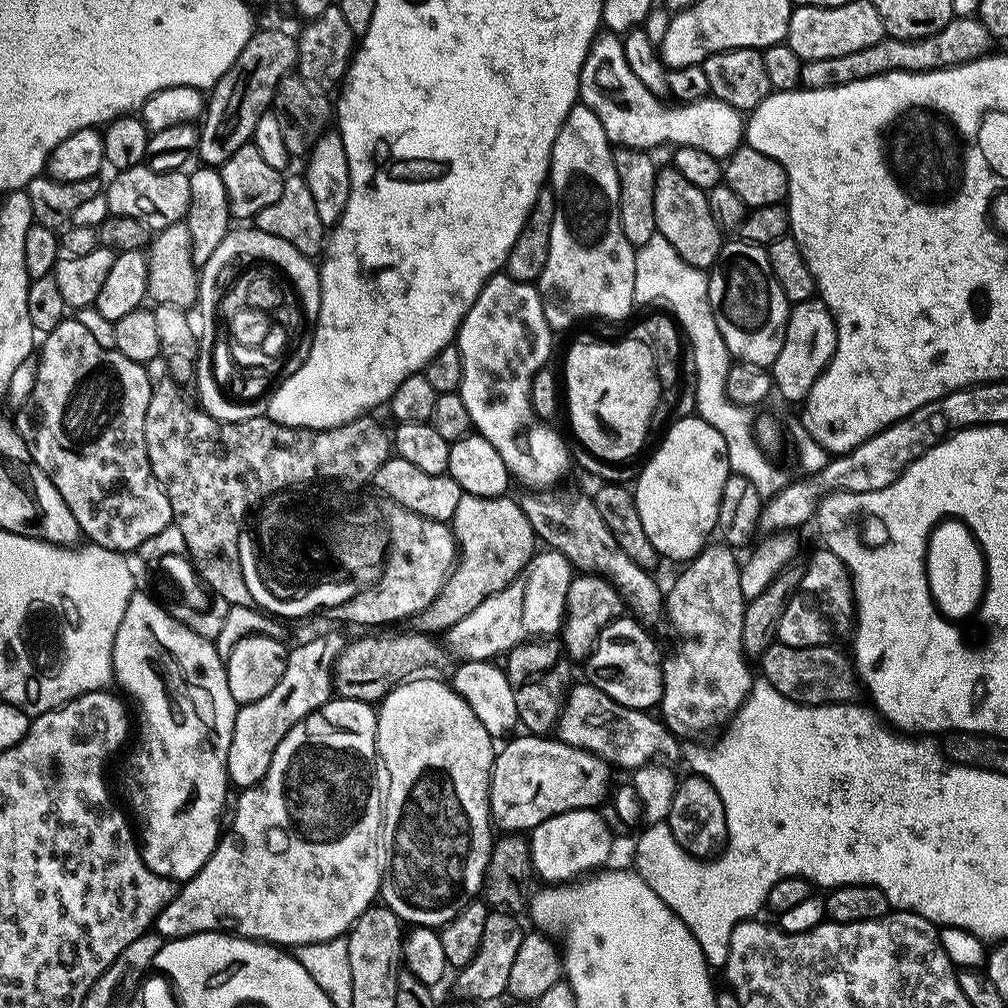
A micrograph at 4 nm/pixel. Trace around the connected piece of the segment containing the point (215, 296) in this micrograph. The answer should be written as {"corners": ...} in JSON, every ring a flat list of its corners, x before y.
{"corners":[[255,226,236,227,226,234,226,238,222,238,221,244,214,249,214,254,210,254,210,258,206,258,206,262,199,265,200,289,194,305,194,312,197,312,204,320,210,319,211,316,215,317,222,299,220,275,232,263,240,262,243,256,246,256,250,262,254,262,257,256,261,256,265,265,280,269,288,277,289,284,296,289,296,295,300,298,305,321,314,322,318,318,318,310,322,306,322,286,320,285,322,272,317,261,311,256,294,250,294,246,290,246,290,242,285,242,283,238,274,238,274,234,266,234]]}

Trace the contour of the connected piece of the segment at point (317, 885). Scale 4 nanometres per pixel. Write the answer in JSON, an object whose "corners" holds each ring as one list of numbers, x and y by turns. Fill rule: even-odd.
{"corners":[[333,698,327,700,318,712,312,712,289,730,286,738,278,742,278,750,274,750,274,758,270,762,270,770,266,770,259,785,240,792,236,816,230,820,230,826,236,831,232,848,227,848,227,843,224,842,217,844,216,851,210,854,202,870,198,870,196,876,183,881,179,885,176,897,158,914,154,928,165,941,181,940,183,936,197,936,200,932,223,930,228,934,247,936,253,940,262,940,277,946,317,944,332,940,336,936,344,936,355,924,357,918,377,903,380,885,384,883,386,875,386,833,384,831,386,777,376,749,376,713,377,709,369,701]]}

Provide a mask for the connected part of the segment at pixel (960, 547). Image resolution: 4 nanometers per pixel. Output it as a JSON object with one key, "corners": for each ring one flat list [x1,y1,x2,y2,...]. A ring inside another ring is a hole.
{"corners":[[944,516,944,524,936,524,936,528,928,528,928,540,924,540,924,576,928,576,928,584,932,584,932,576,936,576,936,588,928,588,928,604,936,604,936,616,944,620,944,624,956,624,956,632,968,632,968,644,972,644,972,636,976,636,976,620,980,620,980,612,984,612,984,600,988,600,988,584,992,584,992,564,988,564,988,548,984,548,984,540,976,536,976,528,968,524,968,520,956,520,956,516]]}

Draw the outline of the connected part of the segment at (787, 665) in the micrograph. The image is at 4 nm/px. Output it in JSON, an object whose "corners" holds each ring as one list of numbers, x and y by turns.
{"corners":[[774,643,758,657,763,679,778,690,787,700,796,704,843,704,851,701,858,692,854,681,854,668,842,653,832,644,819,644,809,648,795,648]]}

